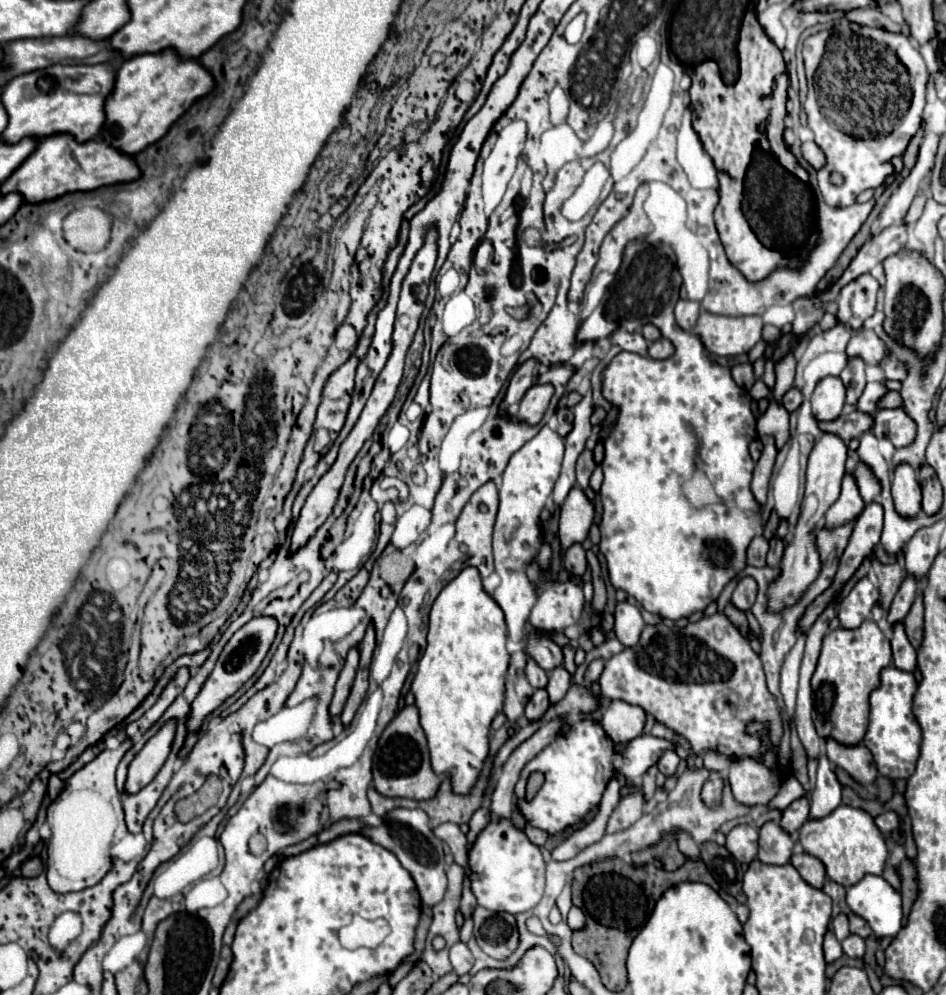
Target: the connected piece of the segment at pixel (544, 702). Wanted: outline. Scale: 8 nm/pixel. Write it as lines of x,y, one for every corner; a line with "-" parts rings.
536,690
534,696
530,698
528,706
526,706
526,720
528,722
536,722
536,720
542,720
542,716
546,714
546,710
550,708
550,702
548,702
548,694
546,690

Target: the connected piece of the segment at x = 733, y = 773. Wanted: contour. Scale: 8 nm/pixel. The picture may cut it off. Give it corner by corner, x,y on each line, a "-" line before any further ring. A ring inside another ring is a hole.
736,758
732,760
728,780
734,798
740,804
756,806
756,804
768,804
778,794
782,776
776,770
766,768
758,760

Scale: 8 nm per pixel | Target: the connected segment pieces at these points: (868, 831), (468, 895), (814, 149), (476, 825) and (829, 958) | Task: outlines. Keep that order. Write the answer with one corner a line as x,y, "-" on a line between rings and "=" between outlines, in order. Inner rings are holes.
844,804
838,806
826,818
808,820
800,828
800,844
808,854
820,858
826,866
826,874
844,888
850,888
852,884
860,882
866,874
880,876
888,860
886,840
874,824
874,818
862,808
852,808
=
466,870
466,880
464,880
464,892
462,892
462,902
460,902
460,912
464,918
470,918
472,912
476,908
476,896
470,890
470,882
468,882
468,870
=
804,142
804,144
802,144
802,156
804,156
816,170
824,168
824,164
826,164
826,156
824,156
824,152
820,150
820,146
818,146
816,142
=
482,806
482,808
478,808
476,812
474,812
474,816
472,816
472,820
470,820
470,832
468,832
468,846
476,840
476,836
478,836
478,832
490,822
490,818
492,818
492,812
488,812
488,808
486,806
=
826,932
826,938
824,938
824,958
826,958
826,962
834,962
834,960
838,960
842,956
842,946
840,946
840,942
836,940
836,936
834,936
834,932

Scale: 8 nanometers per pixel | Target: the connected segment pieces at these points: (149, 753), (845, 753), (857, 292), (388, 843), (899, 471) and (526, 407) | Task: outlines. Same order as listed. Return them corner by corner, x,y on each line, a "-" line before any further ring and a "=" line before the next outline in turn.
166,722
156,736
152,736
146,746
134,756
130,768
128,768
128,778
124,784
124,790
128,794
136,794
142,790
162,768
164,760
170,754
170,746
174,740
174,730
176,722
=
826,740
826,756
832,764
844,768
858,784
874,784
878,772
872,754
866,746
842,746
834,740
=
862,274
842,288
838,302
838,320
860,330
864,320
868,320
876,310
878,280
870,274
=
408,808
390,810
384,816
382,826
364,828
362,834
368,836
372,842
376,842
396,854
400,864
412,874
424,906
434,906
444,898
444,892
446,892
444,850
442,850
442,842
434,836
432,828
428,826
428,816
424,810
408,810
=
898,464
892,478
892,498
902,516
916,516
922,508
922,494
916,470
910,464
=
534,384
520,402
520,420
528,424
538,424
550,404
554,394
552,384

